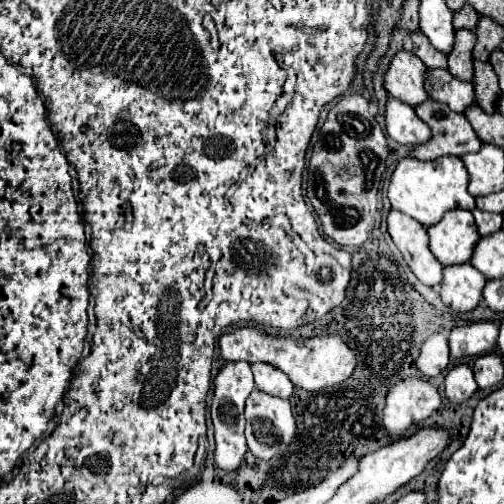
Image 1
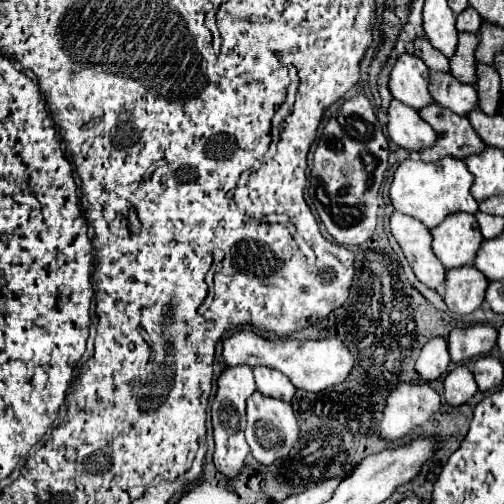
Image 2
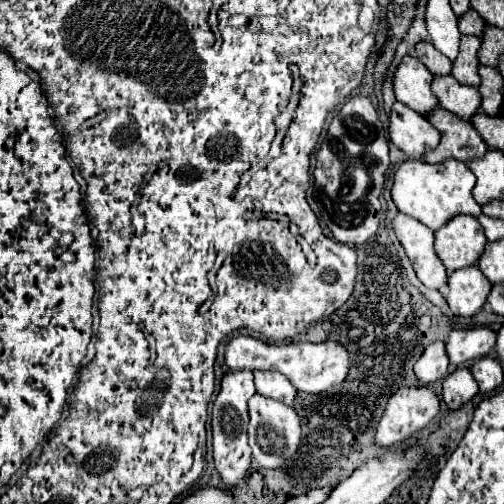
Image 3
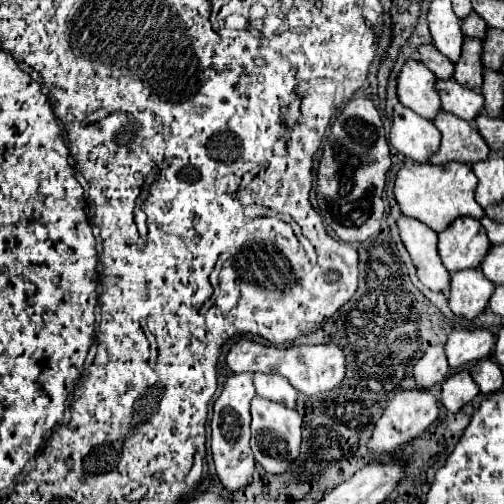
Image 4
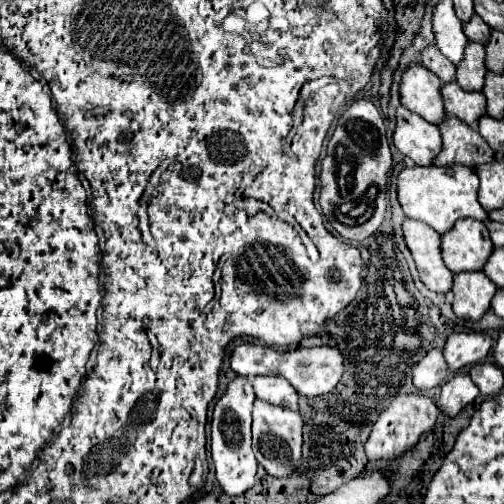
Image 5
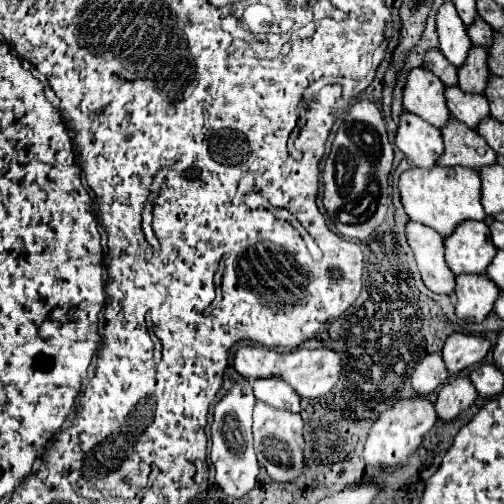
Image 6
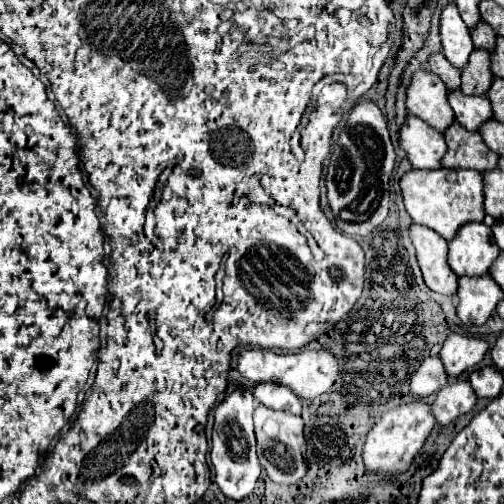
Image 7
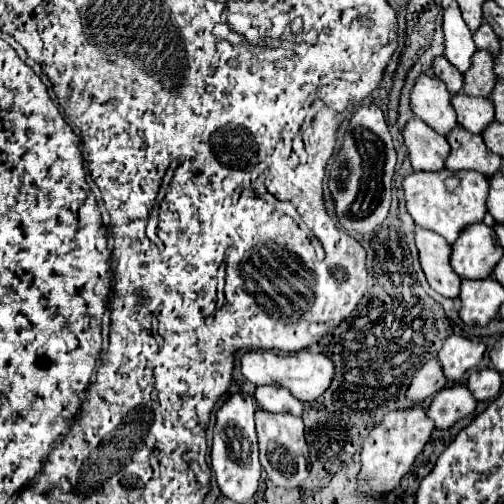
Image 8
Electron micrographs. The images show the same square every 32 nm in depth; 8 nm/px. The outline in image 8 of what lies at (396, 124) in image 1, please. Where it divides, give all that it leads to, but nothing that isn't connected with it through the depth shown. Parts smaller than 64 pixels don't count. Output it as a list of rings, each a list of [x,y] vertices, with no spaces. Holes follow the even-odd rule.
[[[412,118],[404,132],[404,142],[410,150],[410,162],[414,170],[440,172],[444,170],[444,158],[448,158],[448,140],[426,126],[420,118]]]

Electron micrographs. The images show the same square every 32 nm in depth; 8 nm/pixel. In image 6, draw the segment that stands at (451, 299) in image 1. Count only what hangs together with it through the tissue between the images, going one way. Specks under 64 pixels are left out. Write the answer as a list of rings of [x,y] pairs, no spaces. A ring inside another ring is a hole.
[[[486,274],[456,276],[456,316],[466,322],[484,322],[492,314],[500,290]]]

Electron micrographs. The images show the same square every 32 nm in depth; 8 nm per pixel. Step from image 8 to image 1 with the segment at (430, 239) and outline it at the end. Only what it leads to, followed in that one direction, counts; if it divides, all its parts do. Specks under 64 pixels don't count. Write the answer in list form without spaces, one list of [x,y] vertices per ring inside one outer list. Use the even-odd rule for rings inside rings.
[[[390,210],[388,232],[390,232],[394,244],[404,254],[404,260],[408,262],[408,266],[416,274],[416,278],[430,288],[438,288],[444,266],[432,256],[432,252],[428,248],[426,228],[418,220],[414,220],[402,212]]]

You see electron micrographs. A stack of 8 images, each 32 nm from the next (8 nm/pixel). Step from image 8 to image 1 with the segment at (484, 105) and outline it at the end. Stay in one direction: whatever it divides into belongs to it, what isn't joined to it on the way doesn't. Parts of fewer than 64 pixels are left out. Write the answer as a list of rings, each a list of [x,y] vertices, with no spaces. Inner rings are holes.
[[[428,70],[426,92],[432,100],[446,104],[450,110],[462,114],[476,102],[476,94],[472,92],[470,82],[456,80],[448,70]]]

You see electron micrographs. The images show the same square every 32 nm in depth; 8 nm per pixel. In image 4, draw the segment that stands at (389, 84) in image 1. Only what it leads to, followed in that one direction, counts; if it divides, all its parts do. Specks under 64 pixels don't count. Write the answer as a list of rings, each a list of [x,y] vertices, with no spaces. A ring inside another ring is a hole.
[[[408,60],[398,76],[398,100],[422,118],[434,122],[434,118],[442,112],[436,82],[438,78],[432,76],[424,64]]]

